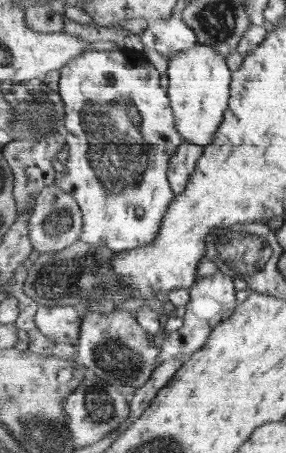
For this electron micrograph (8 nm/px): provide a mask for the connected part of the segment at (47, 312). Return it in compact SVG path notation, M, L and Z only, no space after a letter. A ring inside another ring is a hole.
M38 305L33 321L51 343L79 344L83 318L72 305Z

